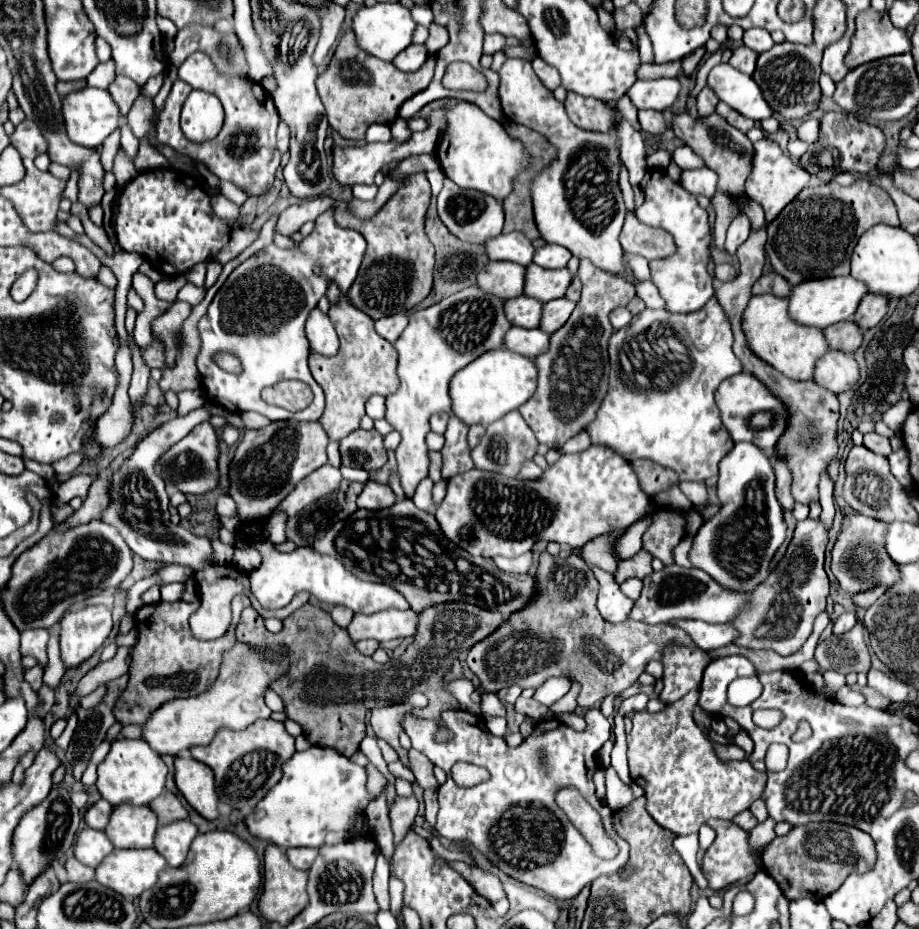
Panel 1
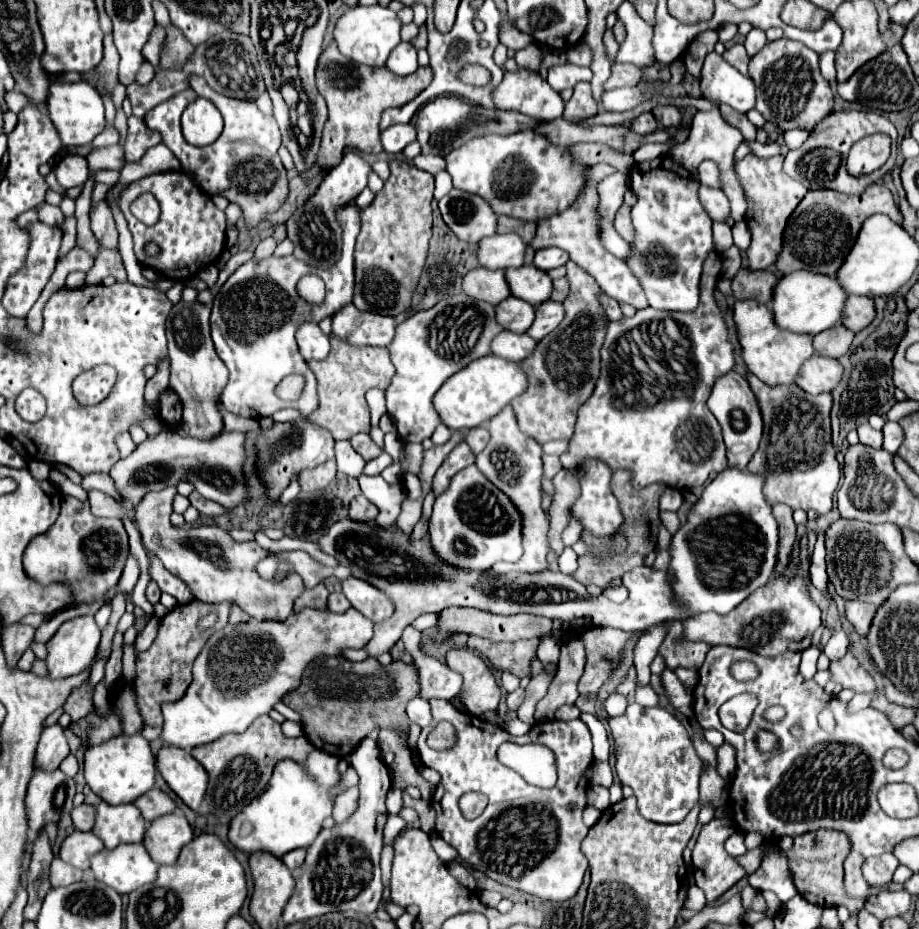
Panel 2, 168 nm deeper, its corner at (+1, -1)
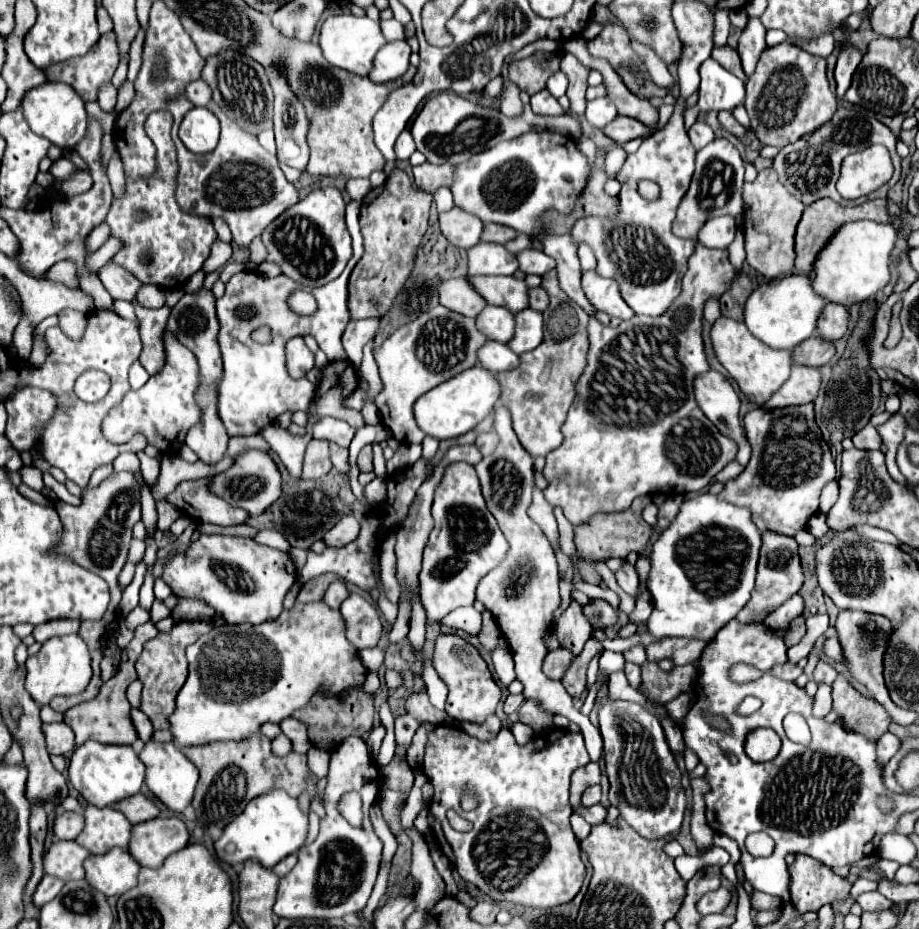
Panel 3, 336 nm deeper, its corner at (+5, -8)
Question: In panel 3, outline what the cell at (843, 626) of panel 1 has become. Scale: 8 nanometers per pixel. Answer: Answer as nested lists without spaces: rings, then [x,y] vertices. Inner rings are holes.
[[[823,661],[817,663],[817,667],[813,671],[813,681],[815,683],[827,683],[827,685],[831,685],[835,681],[835,677],[837,677],[837,671],[831,665],[827,665]]]

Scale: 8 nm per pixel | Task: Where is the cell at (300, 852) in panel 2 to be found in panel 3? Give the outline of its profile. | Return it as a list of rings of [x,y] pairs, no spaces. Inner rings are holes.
[[[293,853],[293,855],[287,855],[285,859],[281,859],[275,867],[271,867],[273,871],[275,871],[275,875],[279,875],[279,877],[283,877],[283,875],[287,875],[293,867],[295,867],[295,863],[297,863],[297,855]]]

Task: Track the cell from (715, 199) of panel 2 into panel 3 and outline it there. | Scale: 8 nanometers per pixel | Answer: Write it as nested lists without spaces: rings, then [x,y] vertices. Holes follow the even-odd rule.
[[[729,215],[713,217],[699,231],[699,243],[713,249],[727,249],[735,237],[735,231],[737,231],[735,217]]]

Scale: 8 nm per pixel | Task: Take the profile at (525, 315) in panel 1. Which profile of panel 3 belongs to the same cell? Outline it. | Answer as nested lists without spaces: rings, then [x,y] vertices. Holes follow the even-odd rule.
[[[487,305],[477,315],[475,325],[479,327],[479,331],[483,331],[483,335],[487,335],[487,339],[501,343],[507,343],[515,331],[513,313],[507,311],[505,307],[493,307],[493,305]]]

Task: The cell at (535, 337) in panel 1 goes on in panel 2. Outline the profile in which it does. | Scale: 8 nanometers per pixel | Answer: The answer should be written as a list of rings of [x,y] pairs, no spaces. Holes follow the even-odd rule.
[[[503,330],[491,342],[491,350],[493,350],[493,354],[507,358],[511,362],[523,362],[535,350],[535,344],[537,342],[527,334],[515,334],[515,332]]]

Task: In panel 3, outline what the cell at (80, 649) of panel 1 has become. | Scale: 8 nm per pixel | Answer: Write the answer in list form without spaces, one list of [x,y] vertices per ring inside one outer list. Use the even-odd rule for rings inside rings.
[[[79,635],[51,637],[37,655],[27,659],[27,679],[25,689],[37,705],[49,705],[57,695],[79,695],[91,681],[91,657],[85,641]]]

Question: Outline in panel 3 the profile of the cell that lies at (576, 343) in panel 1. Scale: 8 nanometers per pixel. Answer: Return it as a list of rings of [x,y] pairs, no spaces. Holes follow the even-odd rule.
[[[555,269],[547,271],[547,275],[543,275],[541,279],[543,289],[549,295],[549,307],[543,311],[543,343],[533,351],[519,355],[517,369],[497,375],[499,385],[503,387],[501,403],[509,407],[513,415],[513,429],[531,457],[547,455],[561,445],[561,425],[575,397],[575,381],[587,365],[585,355],[589,349],[589,339],[585,331],[589,315],[575,301],[563,295]]]

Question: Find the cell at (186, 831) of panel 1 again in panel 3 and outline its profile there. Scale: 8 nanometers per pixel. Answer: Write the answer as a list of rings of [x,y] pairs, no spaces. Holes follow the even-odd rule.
[[[155,817],[143,823],[133,825],[131,829],[131,843],[129,843],[129,853],[131,857],[141,863],[141,867],[149,867],[149,869],[157,869],[163,865],[163,861],[183,849],[189,843],[189,831],[185,827],[185,823],[179,817]]]

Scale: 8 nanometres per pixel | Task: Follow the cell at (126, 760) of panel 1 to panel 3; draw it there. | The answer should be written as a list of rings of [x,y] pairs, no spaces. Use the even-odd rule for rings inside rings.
[[[87,741],[73,751],[67,775],[71,785],[85,797],[87,803],[97,807],[109,807],[125,797],[135,795],[141,789],[145,765],[127,745],[101,745],[97,741]]]

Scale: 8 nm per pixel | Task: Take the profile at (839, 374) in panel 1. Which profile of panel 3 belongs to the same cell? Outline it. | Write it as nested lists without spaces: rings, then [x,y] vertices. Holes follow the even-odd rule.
[[[793,365],[791,367],[791,377],[783,383],[783,387],[777,393],[773,393],[773,397],[765,403],[765,409],[811,403],[817,397],[819,387],[821,387],[819,369]]]

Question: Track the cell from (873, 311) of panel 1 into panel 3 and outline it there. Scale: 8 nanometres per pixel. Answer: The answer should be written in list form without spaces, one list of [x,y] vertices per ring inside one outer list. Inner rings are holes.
[[[827,303],[819,315],[817,335],[827,341],[837,341],[847,333],[847,309],[839,303]]]

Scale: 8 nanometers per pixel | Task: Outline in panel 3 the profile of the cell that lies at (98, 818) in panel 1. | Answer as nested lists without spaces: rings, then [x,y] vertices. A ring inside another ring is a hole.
[[[63,811],[53,821],[53,833],[57,839],[75,839],[83,831],[83,815]]]

